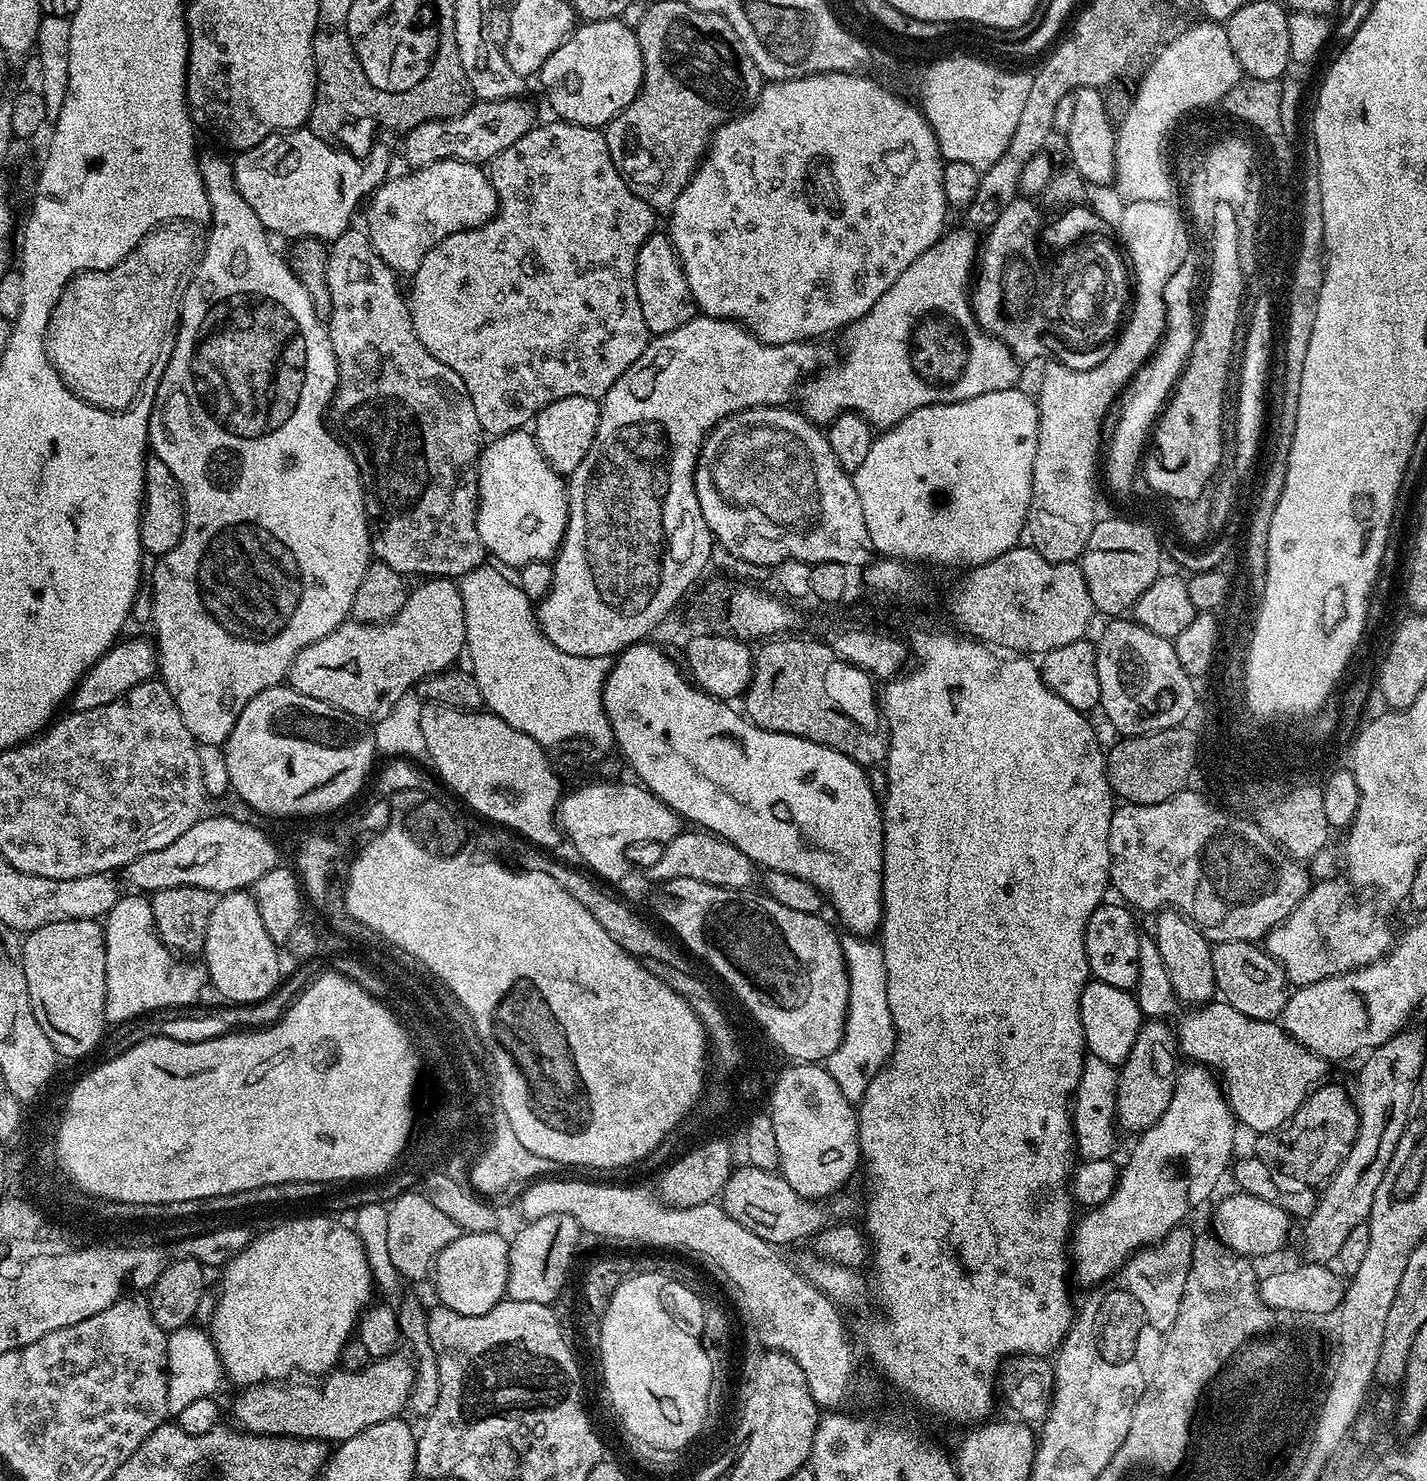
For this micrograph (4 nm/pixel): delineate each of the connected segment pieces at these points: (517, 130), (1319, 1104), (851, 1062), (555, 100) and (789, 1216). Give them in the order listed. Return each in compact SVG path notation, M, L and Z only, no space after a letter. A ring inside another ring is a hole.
M524 98L481 100L473 103L459 116L450 116L447 120L422 122L418 126L414 126L403 137L404 156L412 163L413 169L425 168L427 164L433 164L436 160L465 160L471 164L487 165L498 154L502 154L502 150L506 150L506 146L514 146L514 142L518 142L518 138L522 138L522 134L529 132L537 123L536 112L526 101L527 99Z
M1321 1083L1315 1092L1311 1092L1283 1128L1255 1137L1254 1156L1300 1186L1320 1186L1331 1180L1346 1154L1350 1154L1350 1146L1354 1146L1358 1134L1355 1099L1349 1089L1347 1092L1340 1084L1328 1083Z
M849 935L847 939L843 941L843 946L844 961L848 967L848 1017L842 1042L838 1050L834 1050L834 1054L828 1056L826 1067L840 1088L848 1088L848 1092L856 1092L856 1088L866 1088L885 1065L881 1061L886 1047L884 949L872 938ZM848 1080L856 1080L856 1084L848 1084Z
M617 18L581 23L571 38L544 60L538 79L548 95L549 106L559 119L587 128L600 128L634 102L644 81L644 63L636 33L624 22Z
M751 1166L743 1167L737 1167L726 1182L722 1207L726 1214L730 1214L730 1218L734 1218L734 1222L742 1222L750 1234L758 1234L758 1238L771 1244L785 1246L796 1244L799 1240L811 1241L816 1233L829 1227L828 1212L836 1216L832 1218L852 1218L856 1212L856 1200L852 1196L837 1195L829 1204L807 1200L790 1187L790 1182L786 1182L779 1171L767 1172Z

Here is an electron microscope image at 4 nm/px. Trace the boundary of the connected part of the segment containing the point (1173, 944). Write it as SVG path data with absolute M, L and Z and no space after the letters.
M1164 910L1155 920L1154 939L1158 946L1158 954L1162 954L1162 962L1166 962L1166 974L1170 974L1170 986L1174 986L1177 1001L1181 1005L1207 1005L1217 995L1212 961L1213 945L1200 931L1200 927L1180 912Z

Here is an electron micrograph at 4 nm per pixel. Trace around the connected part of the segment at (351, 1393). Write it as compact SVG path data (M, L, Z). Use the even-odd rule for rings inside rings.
M393 1354L373 1359L361 1372L333 1370L323 1377L320 1383L324 1384L265 1382L245 1387L241 1391L244 1393L232 1404L232 1412L236 1415L237 1420L235 1423L243 1431L257 1432L260 1436L295 1436L297 1440L322 1440L325 1442L339 1442L354 1438L354 1434L362 1434L362 1430L366 1430L370 1426L378 1426L378 1422L397 1419L403 1413L400 1411L405 1411L408 1408L408 1399L412 1393L412 1387L416 1384L416 1370L409 1357L407 1360L406 1357L400 1355Z

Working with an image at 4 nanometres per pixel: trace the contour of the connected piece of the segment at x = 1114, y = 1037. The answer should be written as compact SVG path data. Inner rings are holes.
M1093 979L1082 990L1080 999L1080 1021L1084 1031L1084 1047L1089 1053L1102 1062L1119 1066L1126 1062L1134 1038L1142 1023L1140 1007L1135 995L1129 989L1110 986L1106 982Z

